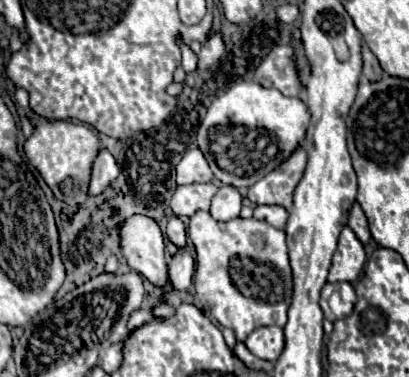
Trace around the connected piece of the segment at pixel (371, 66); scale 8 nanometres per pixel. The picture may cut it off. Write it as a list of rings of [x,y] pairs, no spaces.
[[[362,45],[362,59],[364,59],[362,75],[364,75],[366,79],[380,79],[380,75],[382,75],[382,67],[380,67],[376,55],[370,51],[368,45]]]

